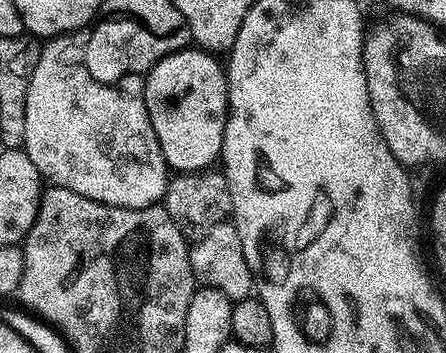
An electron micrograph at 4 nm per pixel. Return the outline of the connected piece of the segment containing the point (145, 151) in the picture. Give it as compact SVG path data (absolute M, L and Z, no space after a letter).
M87 28L64 33L43 42L30 87L26 87L26 139L24 154L38 167L41 178L52 185L86 195L103 205L141 209L157 204L168 189L170 170L162 155L158 135L150 123L144 102L144 77L125 73L117 85L103 85L92 78L84 62L84 48L88 45Z

